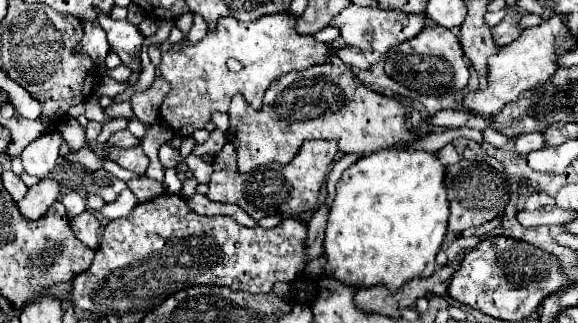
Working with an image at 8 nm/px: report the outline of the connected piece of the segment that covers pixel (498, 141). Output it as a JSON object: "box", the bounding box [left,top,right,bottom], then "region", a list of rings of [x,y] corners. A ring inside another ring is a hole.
{"box":[484,130,510,148],"region":[[[488,130],[488,132],[484,132],[484,140],[486,140],[488,144],[496,146],[496,148],[502,148],[510,138],[504,136],[504,134],[500,134],[500,132],[496,132],[496,130]]]}

